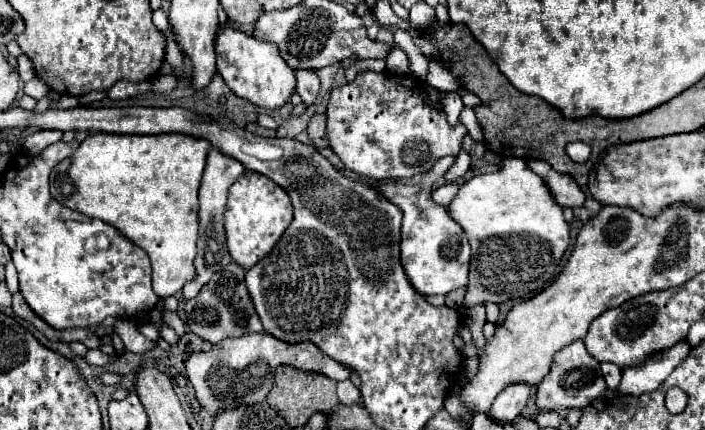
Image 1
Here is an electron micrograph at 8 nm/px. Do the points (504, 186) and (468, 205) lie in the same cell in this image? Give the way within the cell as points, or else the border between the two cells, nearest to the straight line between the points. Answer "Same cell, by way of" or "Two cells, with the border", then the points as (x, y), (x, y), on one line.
Same cell, by way of (478, 204)

